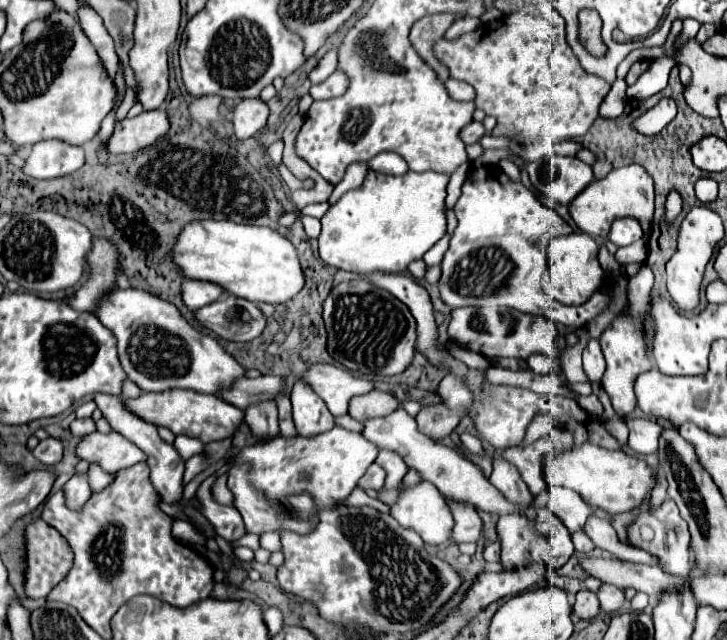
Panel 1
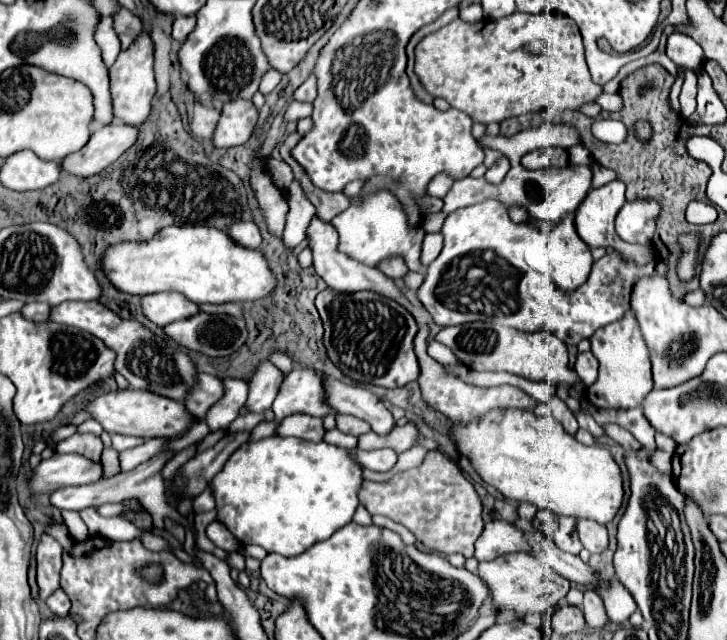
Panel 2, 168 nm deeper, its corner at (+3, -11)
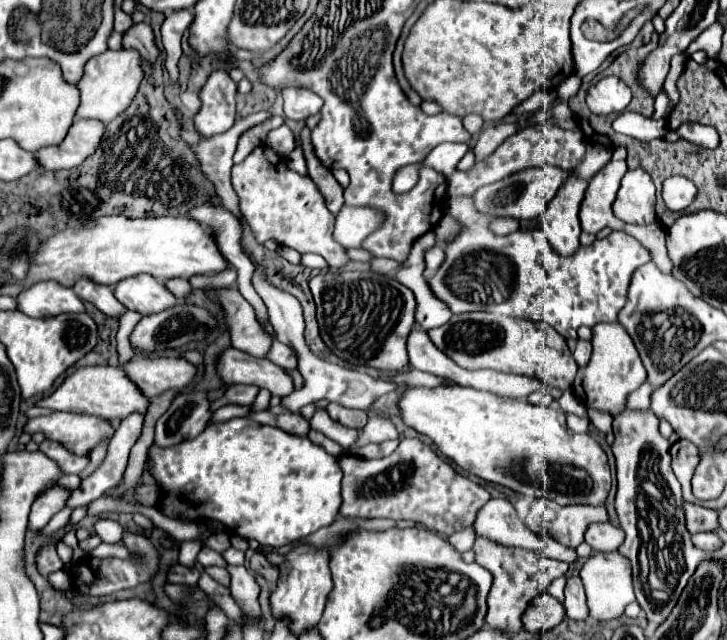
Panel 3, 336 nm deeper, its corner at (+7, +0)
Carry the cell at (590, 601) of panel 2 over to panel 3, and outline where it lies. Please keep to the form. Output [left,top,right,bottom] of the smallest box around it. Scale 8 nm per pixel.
[562,576,588,620]

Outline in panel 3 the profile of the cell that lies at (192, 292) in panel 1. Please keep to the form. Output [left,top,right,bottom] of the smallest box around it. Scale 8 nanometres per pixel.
[114,274,176,314]

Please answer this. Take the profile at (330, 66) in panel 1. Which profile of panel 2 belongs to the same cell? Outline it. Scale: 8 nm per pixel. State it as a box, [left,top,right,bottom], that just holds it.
[294,75,316,101]

